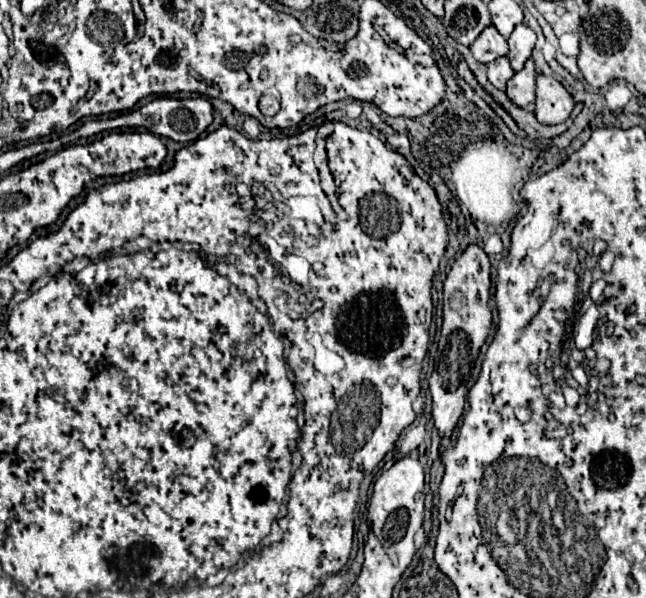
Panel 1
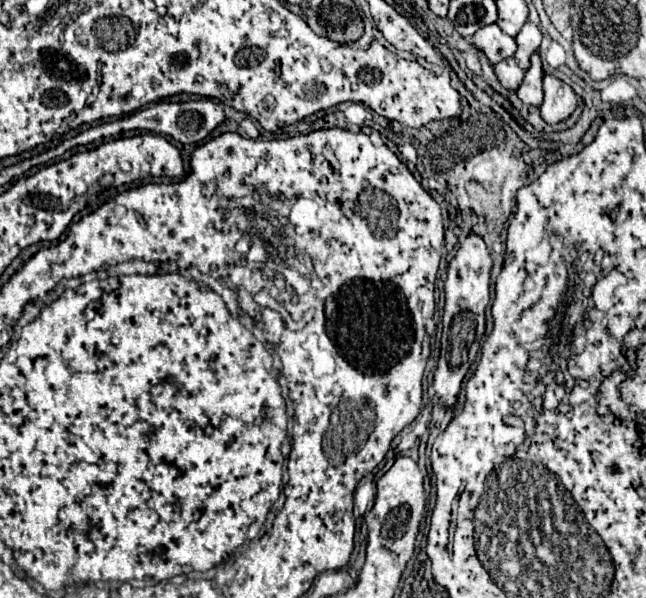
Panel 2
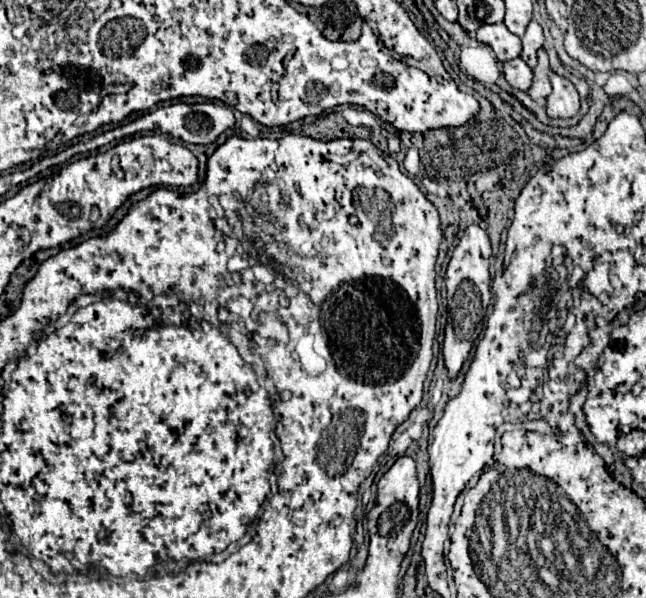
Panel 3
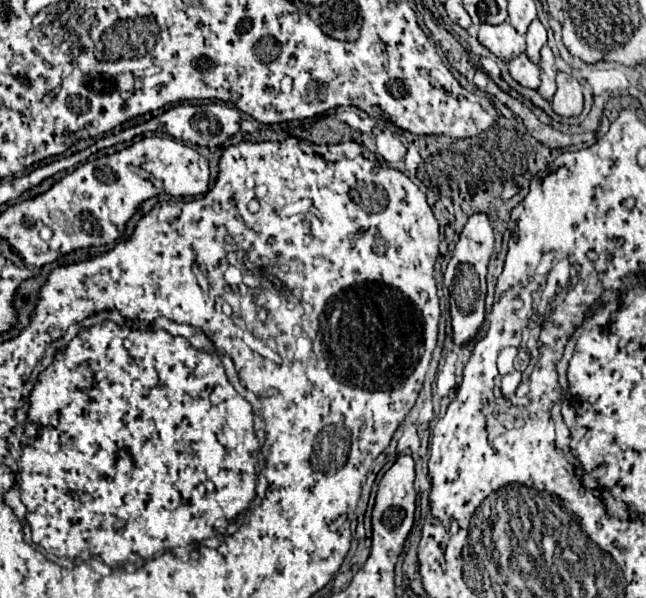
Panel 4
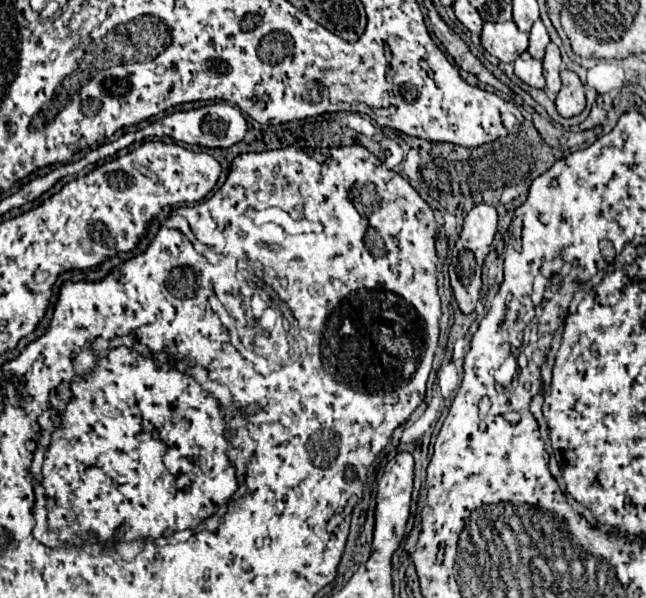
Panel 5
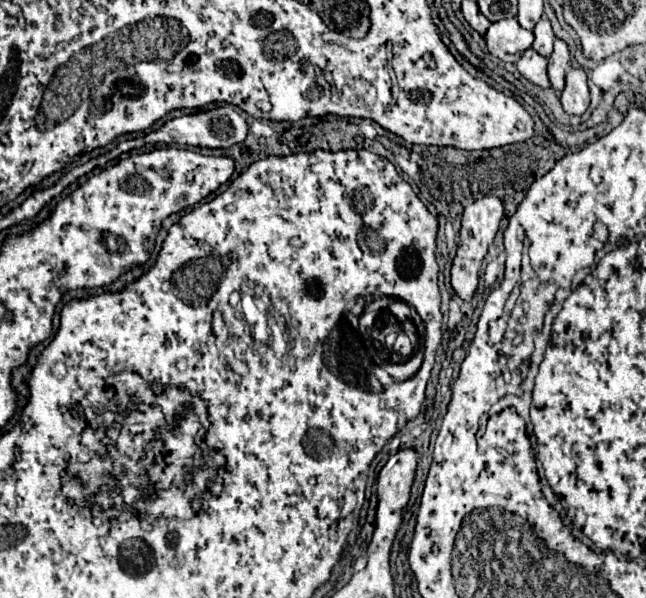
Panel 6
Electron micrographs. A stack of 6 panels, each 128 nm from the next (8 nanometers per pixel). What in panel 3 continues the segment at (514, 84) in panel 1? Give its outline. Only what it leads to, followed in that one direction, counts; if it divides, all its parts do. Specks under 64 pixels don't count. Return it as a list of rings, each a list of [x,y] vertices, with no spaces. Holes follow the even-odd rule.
[[[544,48],[538,50],[538,64],[532,72],[534,72],[534,80],[532,80],[532,86],[528,88],[528,96],[532,100],[544,100],[552,90],[550,80],[548,80],[550,64],[548,64],[548,54],[544,52]]]

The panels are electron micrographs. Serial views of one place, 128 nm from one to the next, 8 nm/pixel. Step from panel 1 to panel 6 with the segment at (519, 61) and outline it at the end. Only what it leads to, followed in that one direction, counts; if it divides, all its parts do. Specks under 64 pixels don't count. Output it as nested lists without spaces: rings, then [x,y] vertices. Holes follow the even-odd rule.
[[[540,18],[540,22],[534,26],[532,32],[534,32],[534,44],[532,44],[532,48],[540,56],[548,58],[552,54],[552,44],[554,44],[554,32],[550,28],[550,22],[546,18]]]

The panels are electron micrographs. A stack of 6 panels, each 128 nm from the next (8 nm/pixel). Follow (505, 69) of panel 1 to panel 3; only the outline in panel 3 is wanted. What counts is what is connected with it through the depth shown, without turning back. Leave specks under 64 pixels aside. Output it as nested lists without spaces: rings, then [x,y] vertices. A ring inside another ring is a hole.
[[[514,58],[502,64],[504,66],[504,78],[512,88],[518,90],[528,90],[532,84],[532,70],[526,66],[526,62],[522,58]]]

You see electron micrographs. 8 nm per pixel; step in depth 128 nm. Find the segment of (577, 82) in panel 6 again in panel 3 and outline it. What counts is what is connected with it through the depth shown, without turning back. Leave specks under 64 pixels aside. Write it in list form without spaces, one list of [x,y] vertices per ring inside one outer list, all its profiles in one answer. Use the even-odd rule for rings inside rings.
[[[550,74],[552,94],[546,98],[546,114],[550,118],[572,118],[580,108],[580,96],[574,84],[558,74]]]

